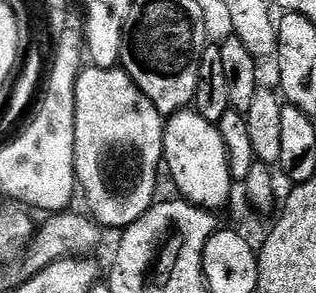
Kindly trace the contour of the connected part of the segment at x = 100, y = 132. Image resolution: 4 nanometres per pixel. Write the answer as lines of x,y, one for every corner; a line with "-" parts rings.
89,65
81,72
75,89
74,167
80,194
85,194
85,203
89,206
88,214
102,228
127,228
153,207
158,198
157,178
163,175
165,124
161,112
134,85
132,77
125,70

